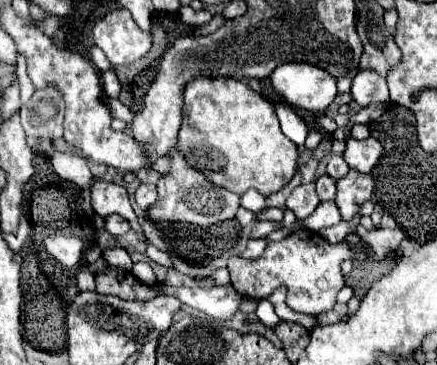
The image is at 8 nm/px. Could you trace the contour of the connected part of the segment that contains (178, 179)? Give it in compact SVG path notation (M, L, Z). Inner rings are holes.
M171 148L169 156L173 158L171 162L171 172L167 176L163 176L157 184L159 190L159 202L155 206L151 206L151 210L147 210L147 216L153 222L159 224L171 224L171 222L191 222L191 224L199 224L199 226L211 226L223 220L229 220L235 216L237 208L239 208L239 194L233 194L225 188L219 188L211 182L207 182L203 178L203 174L199 174L197 170L191 170L191 166L187 166L187 162L183 162L183 156Z

